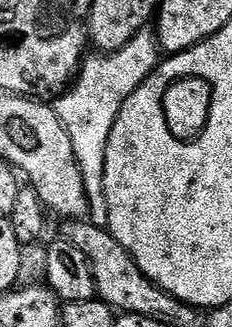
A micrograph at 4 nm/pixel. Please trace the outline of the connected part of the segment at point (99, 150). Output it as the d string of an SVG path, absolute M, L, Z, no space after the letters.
M145 31L134 35L134 39L130 39L130 43L126 43L126 47L118 51L92 58L89 56L83 62L74 84L59 98L60 102L55 102L56 114L62 127L66 127L66 135L70 135L70 147L74 147L74 159L78 159L78 167L82 171L82 183L86 187L88 208L93 222L104 223L108 220L104 198L106 143L110 139L114 119L118 119L122 103L126 103L130 95L134 95L140 84L155 71L158 64L156 53L158 54L156 34Z

